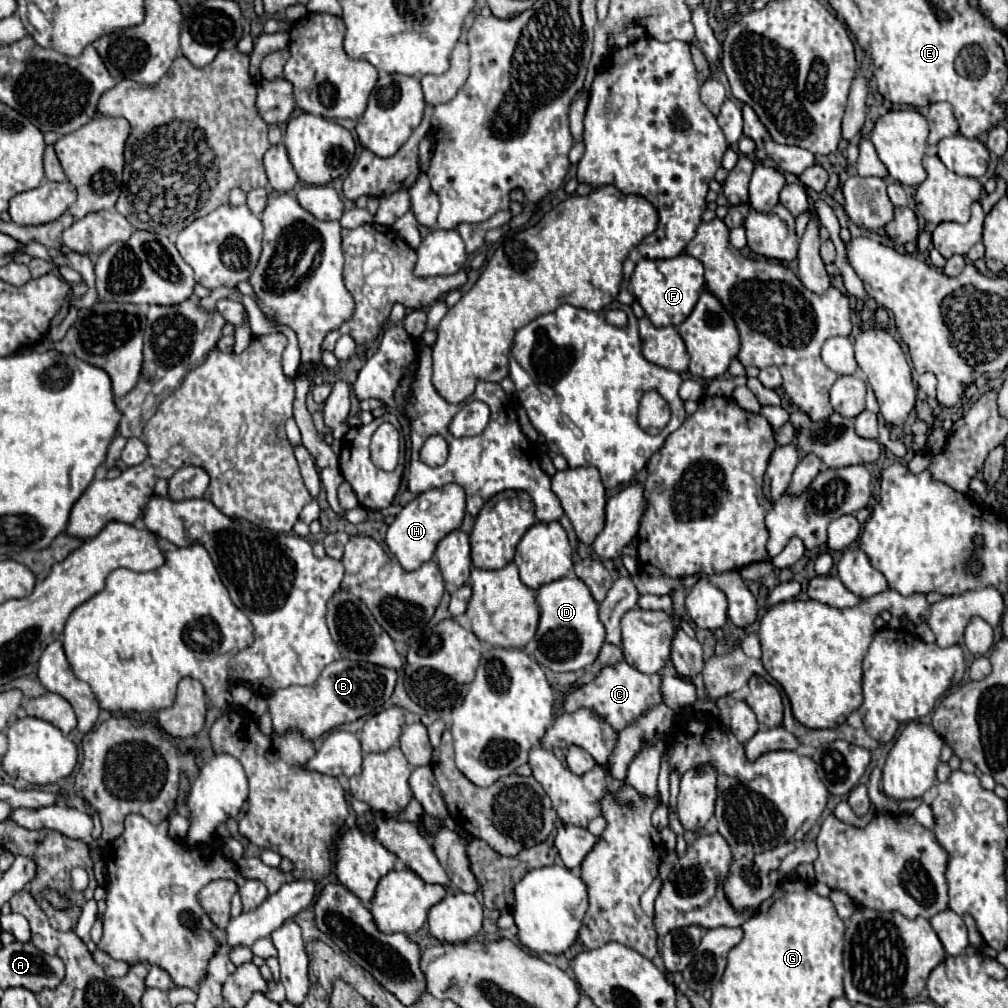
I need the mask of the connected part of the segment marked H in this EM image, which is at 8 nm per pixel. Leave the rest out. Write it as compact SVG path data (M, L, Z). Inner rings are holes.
M456 483L444 485L438 489L424 491L416 495L402 511L396 515L394 523L388 527L386 533L386 545L396 555L400 565L406 571L418 569L422 563L430 561L434 555L434 549L442 537L446 537L450 531L458 529L466 513L464 505L464 489Z

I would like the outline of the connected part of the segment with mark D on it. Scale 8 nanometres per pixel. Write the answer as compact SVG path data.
M574 575L556 579L542 585L536 591L536 603L540 609L536 629L534 657L540 665L552 671L582 671L594 663L604 643L604 625L598 621L598 605L592 599L588 587Z

